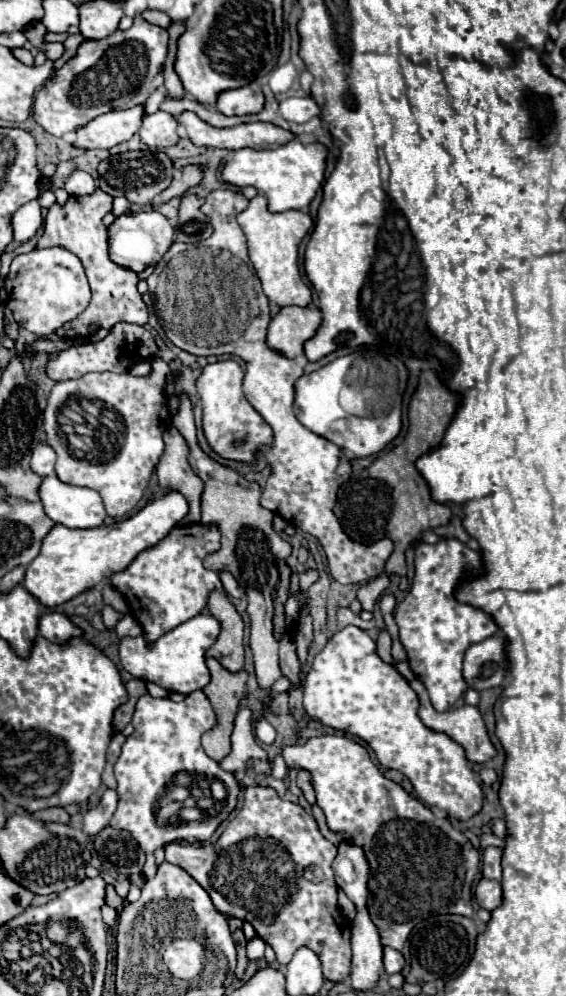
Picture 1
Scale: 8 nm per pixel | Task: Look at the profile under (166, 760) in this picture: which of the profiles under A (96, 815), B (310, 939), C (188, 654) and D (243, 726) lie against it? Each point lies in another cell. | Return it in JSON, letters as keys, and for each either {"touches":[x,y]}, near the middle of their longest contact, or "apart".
{"A":{"touches":[116,807]},"B":{"touches":[186,843]},"C":{"touches":[194,690]},"D":{"touches":[225,768]}}

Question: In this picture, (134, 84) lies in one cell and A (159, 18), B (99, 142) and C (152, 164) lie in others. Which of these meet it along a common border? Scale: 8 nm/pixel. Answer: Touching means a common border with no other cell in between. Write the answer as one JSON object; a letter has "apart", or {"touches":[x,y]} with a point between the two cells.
{"A":{"touches":[151,22]},"B":{"touches":[107,112]},"C":"apart"}

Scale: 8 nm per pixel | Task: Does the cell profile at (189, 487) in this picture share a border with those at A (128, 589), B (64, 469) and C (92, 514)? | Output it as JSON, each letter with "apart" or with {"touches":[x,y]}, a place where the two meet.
{"A":{"touches":[190,522]},"B":{"touches":[163,452]},"C":"apart"}

